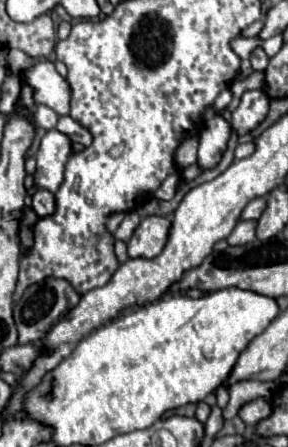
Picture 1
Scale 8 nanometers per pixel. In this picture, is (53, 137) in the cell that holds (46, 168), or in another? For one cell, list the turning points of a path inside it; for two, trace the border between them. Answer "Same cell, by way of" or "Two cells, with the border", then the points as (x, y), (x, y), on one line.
Same cell, by way of (48, 153)

